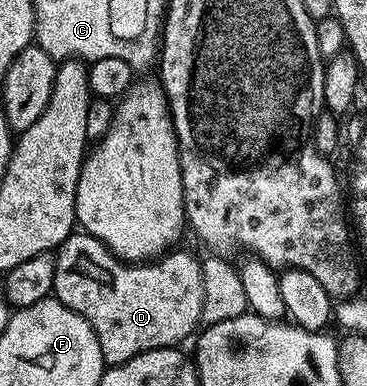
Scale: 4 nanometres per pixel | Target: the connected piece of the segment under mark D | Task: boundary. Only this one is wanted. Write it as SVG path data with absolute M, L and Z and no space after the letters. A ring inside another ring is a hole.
M73 232L58 247L55 254L54 297L91 325L107 366L116 366L150 350L178 347L183 344L179 342L196 333L195 325L200 325L203 316L203 268L200 259L195 259L189 251L174 250L167 252L172 254L164 253L150 264L128 264L116 258L101 240L86 232Z

